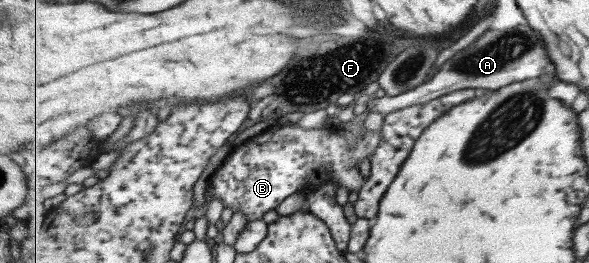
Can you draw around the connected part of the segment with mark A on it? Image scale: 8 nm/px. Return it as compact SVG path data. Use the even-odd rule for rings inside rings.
M521 24L511 30L489 30L479 37L479 42L473 42L462 51L455 53L449 60L441 65L436 74L420 84L413 90L398 94L369 100L367 109L369 113L379 112L384 116L403 110L409 106L427 104L432 100L451 94L456 90L490 88L502 89L504 86L523 80L539 78L545 66L553 63L546 44L541 36L529 24Z

